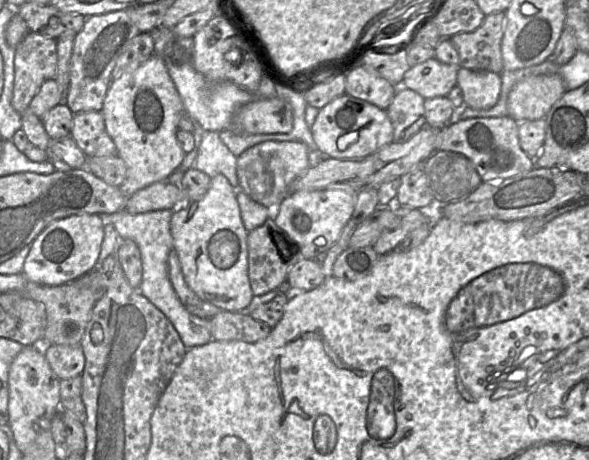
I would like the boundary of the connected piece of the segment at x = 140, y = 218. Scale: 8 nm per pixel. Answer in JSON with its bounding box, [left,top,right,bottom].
[98,209,213,349]

